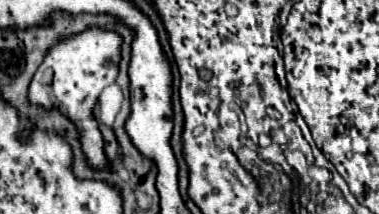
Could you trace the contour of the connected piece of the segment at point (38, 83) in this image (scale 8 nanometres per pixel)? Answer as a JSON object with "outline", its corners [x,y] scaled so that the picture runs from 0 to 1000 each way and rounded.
{"outline":[[[235,131],[203,168],[182,168],[177,187],[156,196],[150,215],[140,215],[124,243],[124,262],[119,262],[108,318],[92,336],[92,355],[77,393],[77,430],[71,430],[71,467],[87,495],[108,495],[119,514],[135,514],[135,505],[182,514],[177,551],[208,607],[208,664],[214,664],[224,748],[251,794],[293,794],[293,766],[288,766],[277,692],[272,692],[277,682],[272,626],[261,607],[261,570],[256,570],[245,514],[256,495],[256,458],[272,430],[272,411],[298,393],[309,364],[314,215],[319,215],[314,159],[272,150],[256,131]]]}

